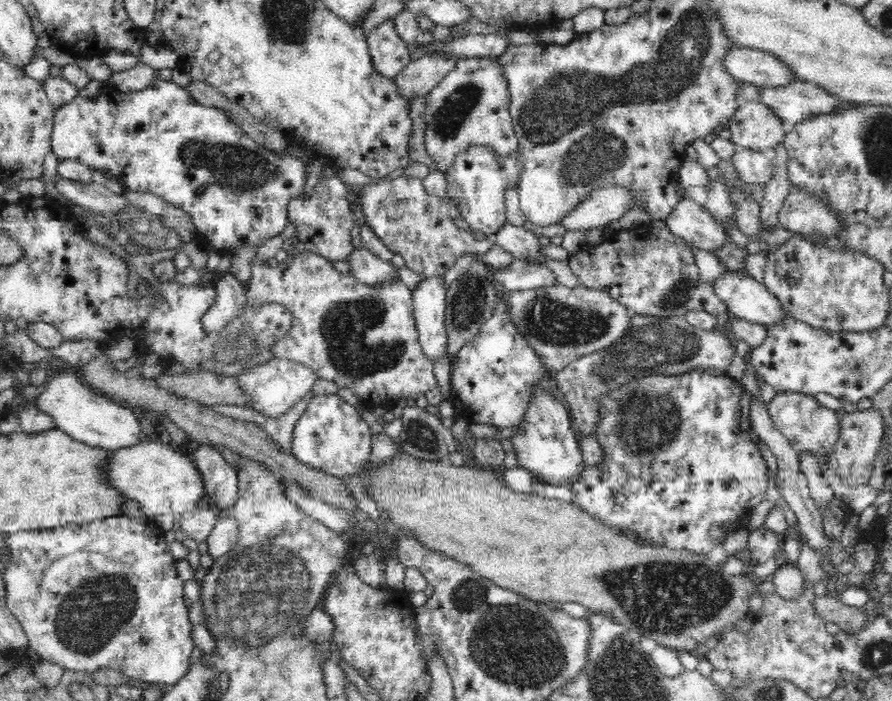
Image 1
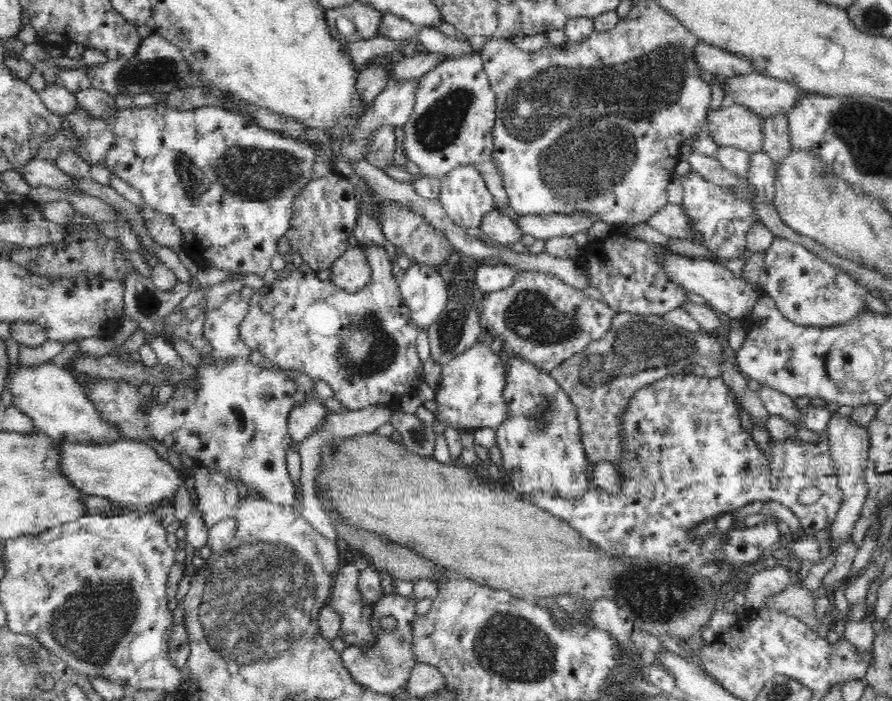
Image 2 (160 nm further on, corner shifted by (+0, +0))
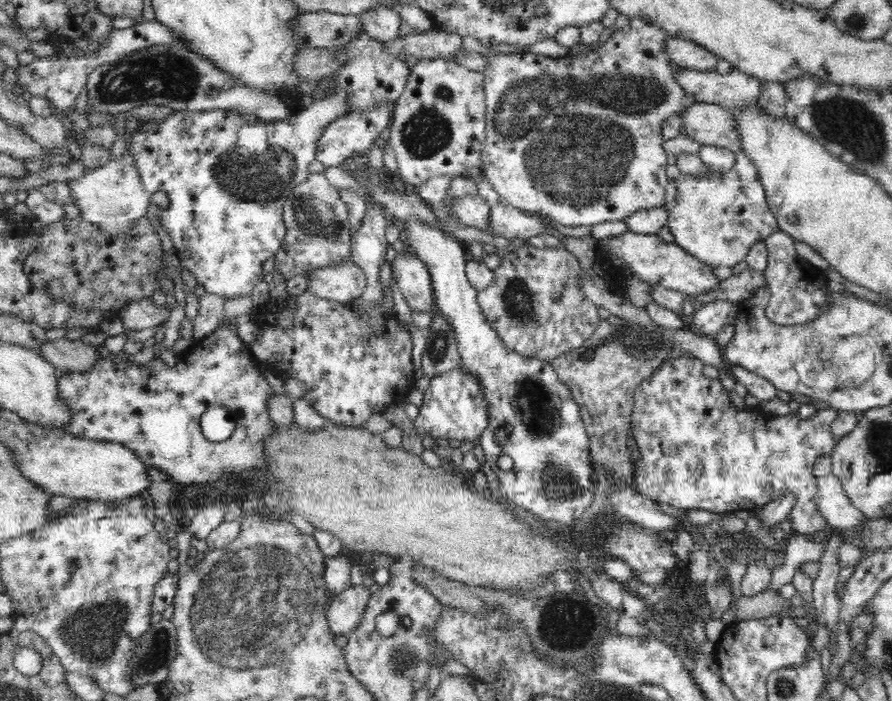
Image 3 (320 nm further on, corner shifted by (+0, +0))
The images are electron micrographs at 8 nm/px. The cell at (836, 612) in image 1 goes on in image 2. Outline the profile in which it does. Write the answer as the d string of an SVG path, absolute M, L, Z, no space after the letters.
M789 584L783 592L767 597L762 608L773 612L785 613L804 622L812 631L819 631L820 624L814 616L814 596L797 584Z

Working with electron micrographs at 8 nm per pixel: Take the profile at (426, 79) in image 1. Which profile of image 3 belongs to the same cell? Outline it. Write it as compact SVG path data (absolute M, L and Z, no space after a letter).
M382 103L378 108L372 108L366 114L358 116L340 116L330 125L323 129L322 135L318 136L315 159L324 167L344 167L344 160L358 154L369 154L370 146L380 136L380 133L390 127L394 104Z

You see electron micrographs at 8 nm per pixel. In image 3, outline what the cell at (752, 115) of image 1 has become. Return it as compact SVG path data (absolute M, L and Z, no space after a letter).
M694 102L677 115L682 118L682 125L680 126L682 134L696 140L701 146L713 145L726 148L732 153L741 151L740 135L735 130L735 119L730 111L715 104Z

